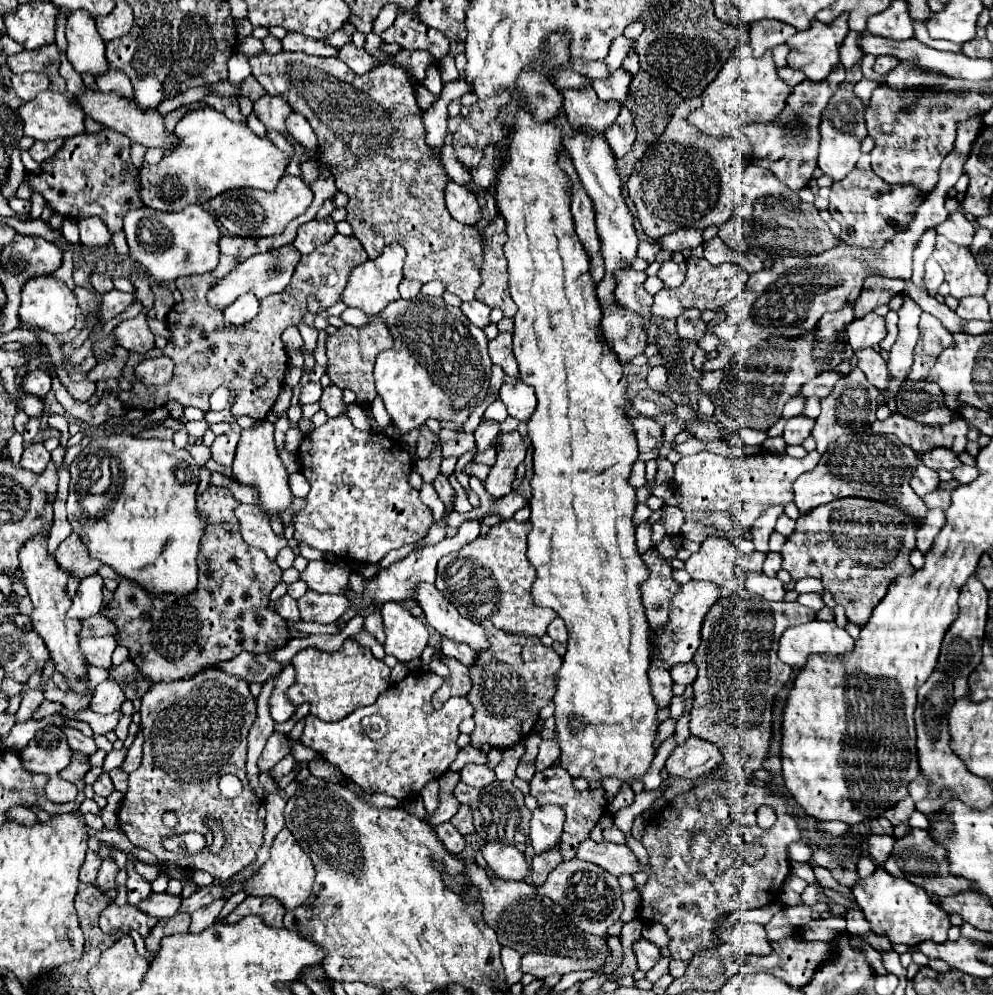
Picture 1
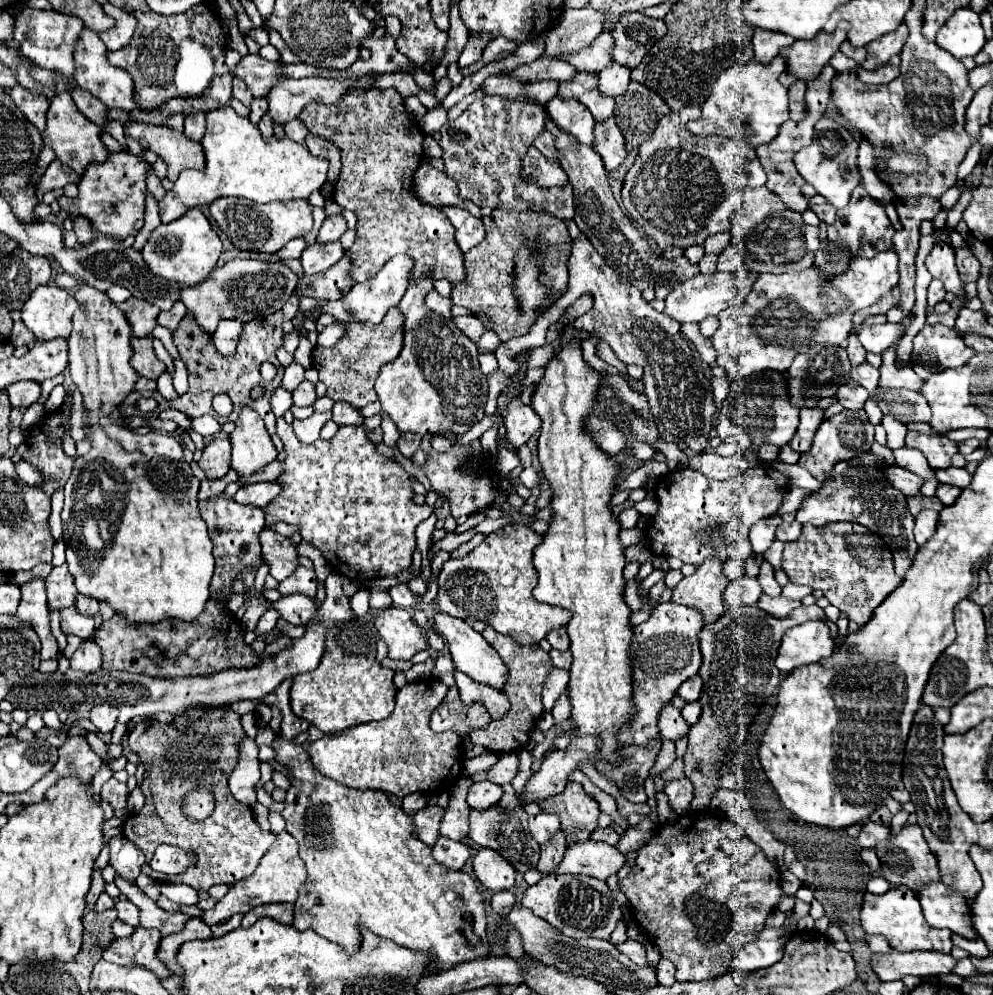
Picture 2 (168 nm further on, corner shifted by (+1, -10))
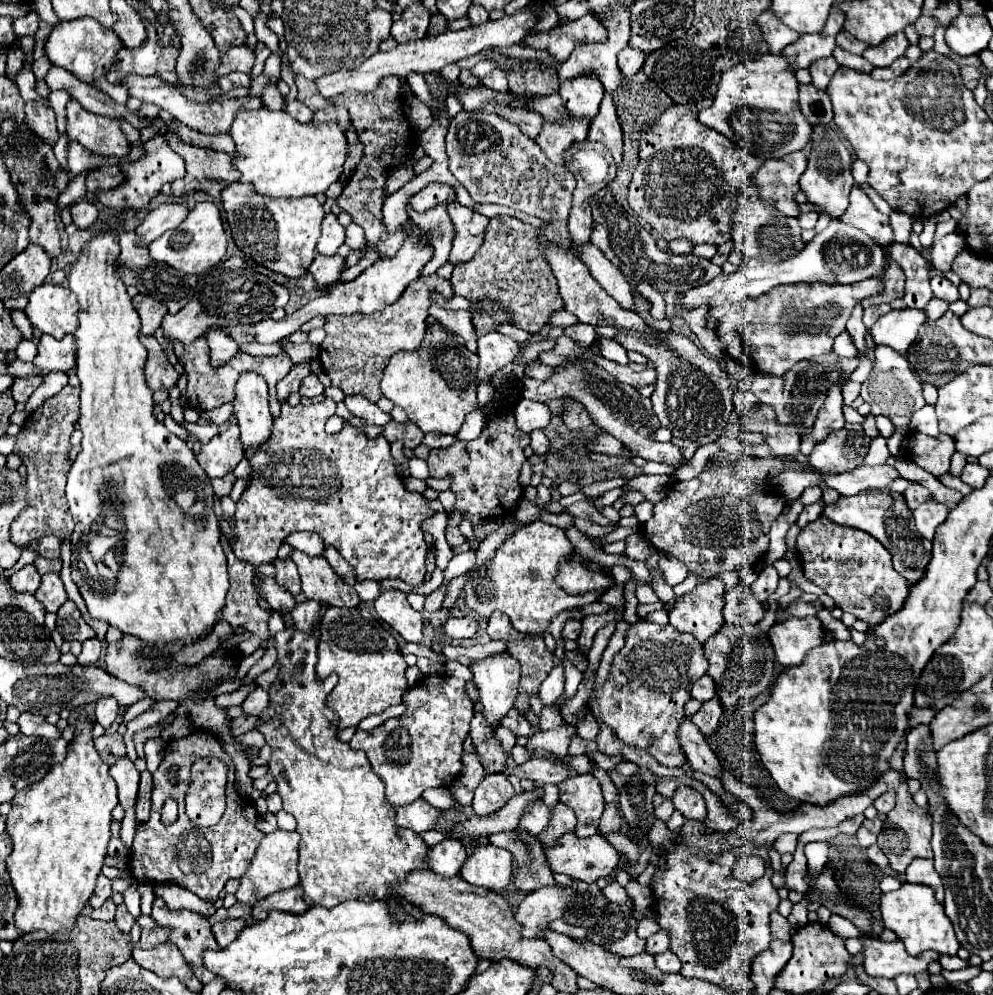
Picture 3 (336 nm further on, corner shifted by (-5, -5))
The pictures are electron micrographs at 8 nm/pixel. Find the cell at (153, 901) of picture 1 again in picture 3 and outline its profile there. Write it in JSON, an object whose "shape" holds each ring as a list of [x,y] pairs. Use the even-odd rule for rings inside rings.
{"shape":[[[120,904],[118,908],[116,908],[116,918],[114,918],[114,922],[118,924],[118,930],[120,932],[130,932],[130,928],[134,926],[134,918],[128,914],[128,910],[126,910],[126,906],[124,904]]]}

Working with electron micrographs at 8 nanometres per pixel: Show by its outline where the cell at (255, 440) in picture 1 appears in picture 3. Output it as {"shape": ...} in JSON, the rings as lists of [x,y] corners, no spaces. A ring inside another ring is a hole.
{"shape":[[[244,372],[238,378],[232,406],[244,446],[258,446],[270,438],[272,414],[268,408],[268,386],[260,374]]]}

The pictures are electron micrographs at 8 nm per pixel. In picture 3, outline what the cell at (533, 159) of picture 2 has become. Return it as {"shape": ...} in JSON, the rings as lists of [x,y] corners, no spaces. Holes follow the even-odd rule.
{"shape":[[[568,116],[563,122],[544,122],[540,134],[534,138],[550,158],[554,158],[554,150],[550,146],[556,146],[556,162],[564,162],[564,152],[570,148],[570,144],[581,142],[587,138],[590,128],[590,118],[576,118]]]}

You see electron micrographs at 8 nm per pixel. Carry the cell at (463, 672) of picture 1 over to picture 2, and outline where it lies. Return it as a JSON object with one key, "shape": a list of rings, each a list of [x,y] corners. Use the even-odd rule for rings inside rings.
{"shape":[[[456,687],[448,689],[448,695],[444,697],[444,703],[432,713],[430,727],[434,731],[444,729],[456,729],[458,735],[468,735],[472,729],[486,727],[490,721],[488,711],[480,707],[480,703],[464,705],[464,701],[458,695]]]}

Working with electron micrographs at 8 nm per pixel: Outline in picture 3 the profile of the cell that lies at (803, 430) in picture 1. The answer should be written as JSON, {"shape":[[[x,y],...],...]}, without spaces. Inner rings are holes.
{"shape":[[[834,382],[834,386],[830,386],[830,390],[826,392],[826,400],[820,406],[818,418],[814,422],[812,428],[802,428],[802,454],[810,456],[812,448],[816,446],[816,442],[820,442],[822,438],[826,438],[826,434],[840,430],[846,420],[842,414],[844,402],[842,402],[842,382]]]}

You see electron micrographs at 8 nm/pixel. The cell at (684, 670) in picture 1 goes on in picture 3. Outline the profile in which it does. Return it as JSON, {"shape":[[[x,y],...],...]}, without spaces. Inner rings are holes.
{"shape":[[[704,674],[698,682],[694,682],[692,686],[692,698],[700,700],[700,702],[706,702],[706,700],[712,700],[716,696],[716,686],[714,686],[714,680]]]}

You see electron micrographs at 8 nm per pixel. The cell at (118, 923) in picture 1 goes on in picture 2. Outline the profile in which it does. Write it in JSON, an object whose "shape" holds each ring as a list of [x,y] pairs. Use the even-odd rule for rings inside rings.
{"shape":[[[136,927],[132,935],[124,939],[112,939],[112,943],[104,949],[104,959],[118,965],[142,965],[150,971],[154,971],[158,977],[168,977],[170,971],[156,959],[156,949],[160,943],[160,931],[158,929],[144,929]]]}

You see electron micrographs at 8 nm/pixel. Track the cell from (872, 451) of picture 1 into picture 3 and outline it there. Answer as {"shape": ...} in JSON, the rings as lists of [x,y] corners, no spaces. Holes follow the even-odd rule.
{"shape":[[[868,490],[856,496],[842,496],[836,504],[828,504],[824,508],[824,516],[834,520],[836,524],[850,526],[864,530],[872,534],[884,548],[892,554],[892,562],[896,572],[900,572],[904,578],[908,578],[908,584],[914,586],[914,582],[922,580],[922,572],[926,570],[932,554],[932,542],[922,538],[914,526],[914,518],[910,508],[906,506],[906,500],[902,494],[894,494],[890,490]]]}

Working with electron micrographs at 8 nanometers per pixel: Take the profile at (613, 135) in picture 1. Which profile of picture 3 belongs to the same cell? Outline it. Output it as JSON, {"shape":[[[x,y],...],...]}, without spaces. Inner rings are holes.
{"shape":[[[604,94],[604,100],[600,104],[598,116],[592,120],[592,126],[588,130],[588,140],[602,142],[616,164],[622,162],[622,128],[616,116],[616,108],[612,104],[612,96]]]}

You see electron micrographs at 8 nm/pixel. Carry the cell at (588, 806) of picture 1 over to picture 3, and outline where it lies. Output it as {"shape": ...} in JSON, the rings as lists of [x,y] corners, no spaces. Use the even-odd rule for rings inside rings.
{"shape":[[[580,774],[560,784],[560,802],[576,812],[576,834],[580,838],[598,834],[598,820],[604,812],[604,798],[598,780],[592,774]]]}

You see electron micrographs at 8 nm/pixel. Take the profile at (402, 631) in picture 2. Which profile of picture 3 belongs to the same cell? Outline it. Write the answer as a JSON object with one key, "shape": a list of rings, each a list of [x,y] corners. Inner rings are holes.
{"shape":[[[384,590],[374,600],[374,610],[378,616],[390,624],[406,642],[420,642],[422,640],[422,614],[410,608],[406,602],[406,594],[400,590]]]}

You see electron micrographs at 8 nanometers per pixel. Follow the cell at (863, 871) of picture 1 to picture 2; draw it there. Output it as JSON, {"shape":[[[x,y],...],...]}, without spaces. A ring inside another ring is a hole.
{"shape":[[[872,877],[872,879],[868,881],[868,885],[866,885],[866,891],[868,891],[868,893],[876,893],[876,895],[886,893],[888,889],[890,889],[890,883],[888,883],[884,877]]]}

